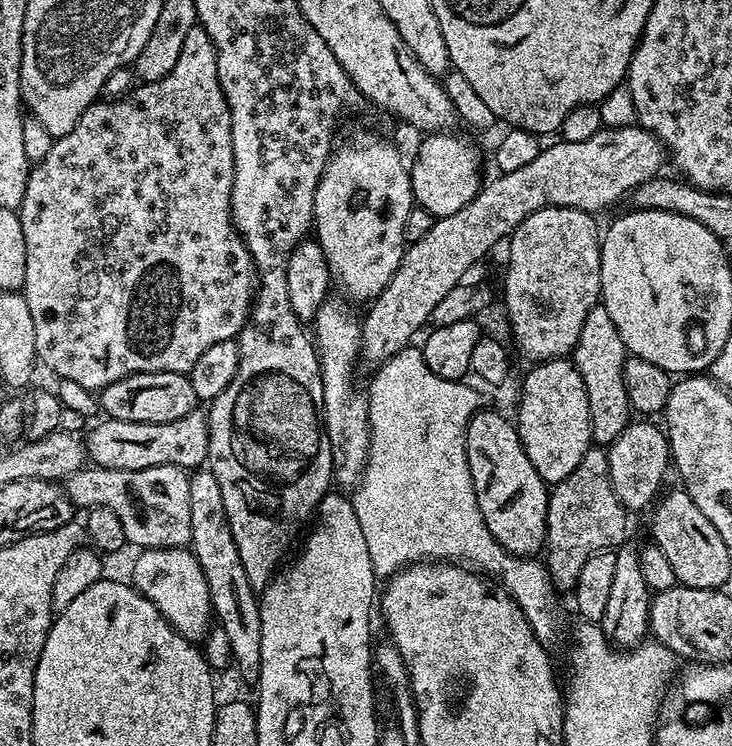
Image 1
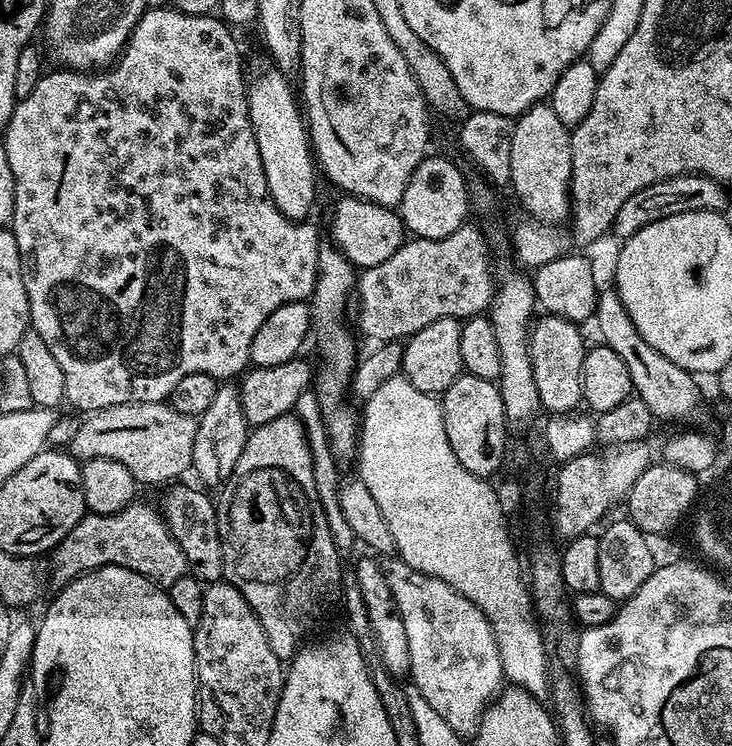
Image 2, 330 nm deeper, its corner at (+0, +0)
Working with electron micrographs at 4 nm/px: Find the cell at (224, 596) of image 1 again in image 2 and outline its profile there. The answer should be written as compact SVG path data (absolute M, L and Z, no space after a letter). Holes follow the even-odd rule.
M224 382L217 387L210 407L196 421L194 434L194 458L191 471L201 480L203 487L216 490L230 478L234 466L238 466L238 458L242 458L242 450L248 441L250 426L244 417L240 405L240 390L235 383Z

